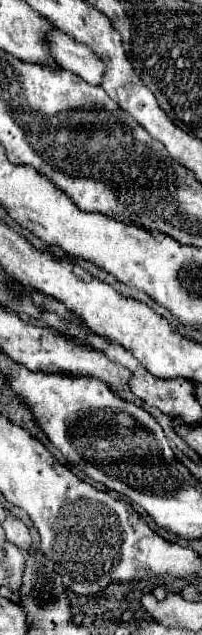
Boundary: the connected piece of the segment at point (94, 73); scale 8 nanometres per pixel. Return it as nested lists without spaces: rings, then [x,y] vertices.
[[[59,29],[51,33],[51,53],[63,65],[63,69],[71,69],[87,83],[99,85],[99,77],[103,75],[99,59],[89,49],[83,49],[83,45],[75,45],[75,41],[71,41],[71,37]]]

